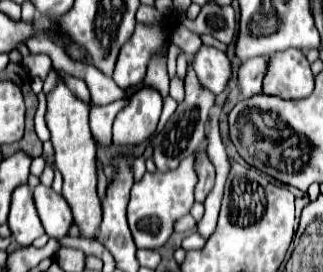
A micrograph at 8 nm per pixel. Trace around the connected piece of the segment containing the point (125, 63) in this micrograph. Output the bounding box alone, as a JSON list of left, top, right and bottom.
[114,25,168,87]

